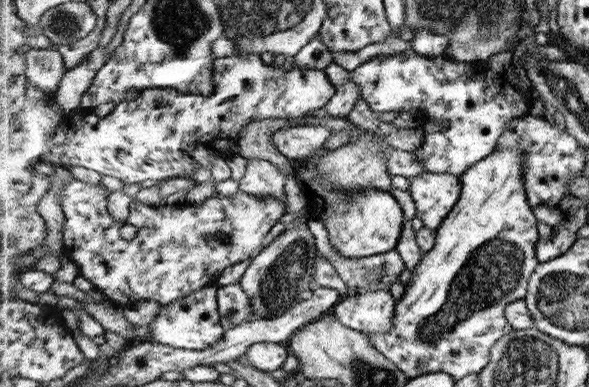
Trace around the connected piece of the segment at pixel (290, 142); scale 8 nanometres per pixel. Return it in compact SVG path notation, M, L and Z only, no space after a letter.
M307 125L280 129L271 135L271 139L279 152L293 161L309 158L323 148L331 135L329 127Z

